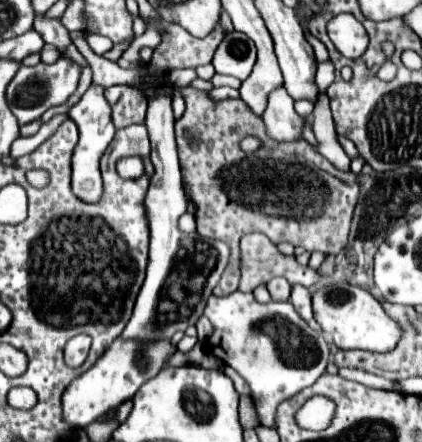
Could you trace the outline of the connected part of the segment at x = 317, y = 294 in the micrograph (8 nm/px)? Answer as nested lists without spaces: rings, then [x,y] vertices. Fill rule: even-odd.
[[[322,286],[312,292],[312,304],[316,322],[324,332],[332,334],[332,342],[340,350],[392,352],[402,336],[402,328],[398,328],[396,320],[384,312],[384,304],[360,286]]]

